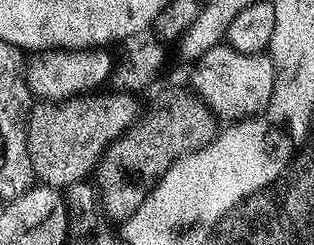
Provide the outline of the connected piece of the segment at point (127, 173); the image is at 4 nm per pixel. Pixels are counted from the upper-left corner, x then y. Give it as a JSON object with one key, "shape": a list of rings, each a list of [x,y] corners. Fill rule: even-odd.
{"shape":[[[190,88],[167,89],[134,123],[103,152],[95,166],[93,184],[97,190],[98,208],[111,221],[122,223],[145,203],[165,171],[190,153],[213,143],[221,128],[216,115]]]}

